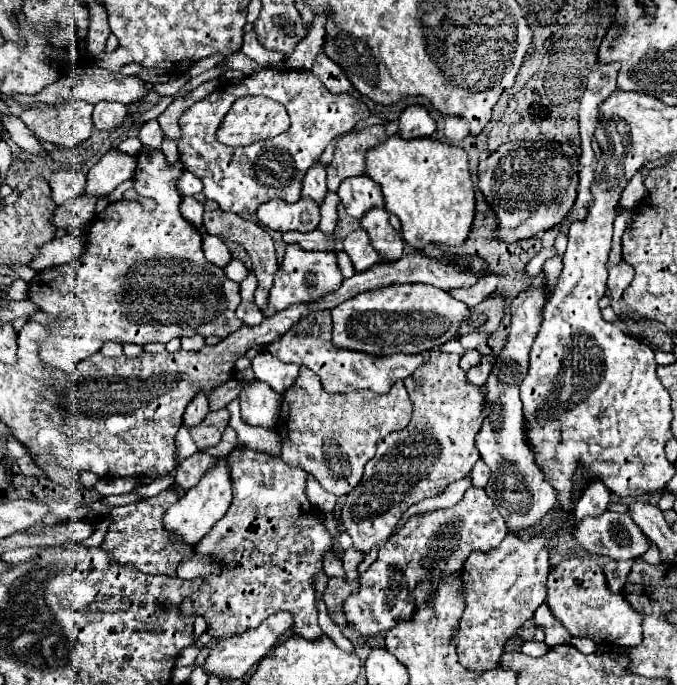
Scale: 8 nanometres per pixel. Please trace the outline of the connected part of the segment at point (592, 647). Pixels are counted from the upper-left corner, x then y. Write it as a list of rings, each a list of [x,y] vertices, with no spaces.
[[[572,638],[572,646],[582,654],[594,654],[598,650],[598,644],[592,642],[590,638]]]

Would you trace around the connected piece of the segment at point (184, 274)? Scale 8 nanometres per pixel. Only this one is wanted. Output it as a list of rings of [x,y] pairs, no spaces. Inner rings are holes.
[[[144,148],[142,154],[138,156],[138,166],[136,166],[136,174],[134,174],[134,190],[138,196],[142,198],[150,198],[156,202],[154,210],[146,210],[138,200],[132,200],[132,202],[126,202],[126,200],[118,200],[118,202],[112,202],[108,204],[102,212],[98,212],[92,222],[90,222],[90,228],[88,228],[88,234],[86,234],[86,246],[84,246],[84,252],[82,256],[78,256],[76,260],[68,262],[68,264],[60,264],[60,266],[52,266],[52,268],[46,268],[42,272],[36,274],[36,278],[28,284],[28,300],[36,304],[38,312],[44,312],[48,316],[54,316],[52,322],[48,322],[48,338],[40,344],[40,358],[46,366],[50,368],[56,368],[56,370],[64,370],[64,372],[74,372],[78,362],[86,360],[90,354],[98,352],[106,342],[116,342],[116,344],[148,344],[148,342],[170,342],[172,338],[184,338],[184,336],[216,336],[216,338],[226,338],[228,334],[232,334],[234,330],[238,330],[242,326],[242,322],[234,316],[234,310],[240,302],[240,286],[236,282],[232,282],[222,268],[210,264],[204,254],[202,254],[202,238],[198,234],[198,230],[180,216],[180,202],[182,202],[182,196],[178,194],[176,190],[176,178],[180,178],[184,174],[184,166],[180,162],[176,162],[174,166],[168,166],[164,154],[160,150],[150,150],[150,148]]]

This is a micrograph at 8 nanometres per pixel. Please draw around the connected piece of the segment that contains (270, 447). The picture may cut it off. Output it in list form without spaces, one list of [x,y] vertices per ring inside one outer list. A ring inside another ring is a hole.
[[[234,398],[228,404],[228,410],[232,414],[230,418],[230,426],[236,430],[238,436],[238,446],[246,446],[252,448],[256,452],[266,452],[270,456],[280,456],[280,438],[274,430],[264,430],[264,428],[256,428],[256,426],[248,426],[242,422],[240,418],[240,404],[238,398]]]

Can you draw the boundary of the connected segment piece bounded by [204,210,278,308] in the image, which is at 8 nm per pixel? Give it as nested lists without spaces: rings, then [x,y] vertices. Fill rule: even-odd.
[[[214,210],[214,212],[204,212],[204,228],[208,234],[212,236],[220,236],[224,240],[230,240],[230,242],[238,242],[242,244],[242,248],[250,254],[252,258],[252,272],[256,274],[258,278],[258,288],[256,288],[256,304],[258,308],[264,308],[268,304],[268,288],[274,280],[274,272],[278,270],[278,262],[276,262],[276,252],[274,252],[274,242],[268,234],[266,228],[258,226],[256,222],[250,222],[250,220],[244,220],[242,216],[238,214],[228,214],[228,212],[222,212],[222,210]]]

